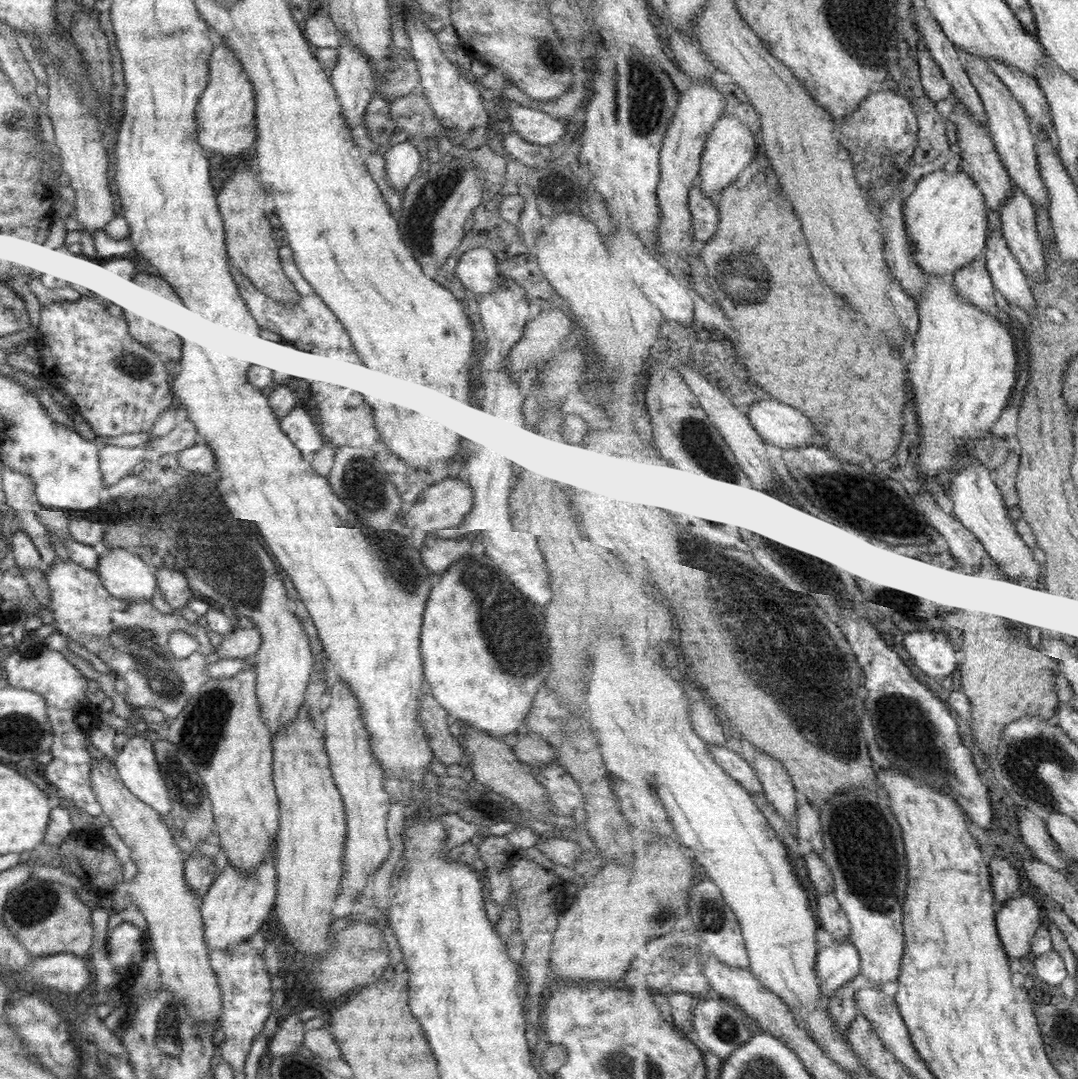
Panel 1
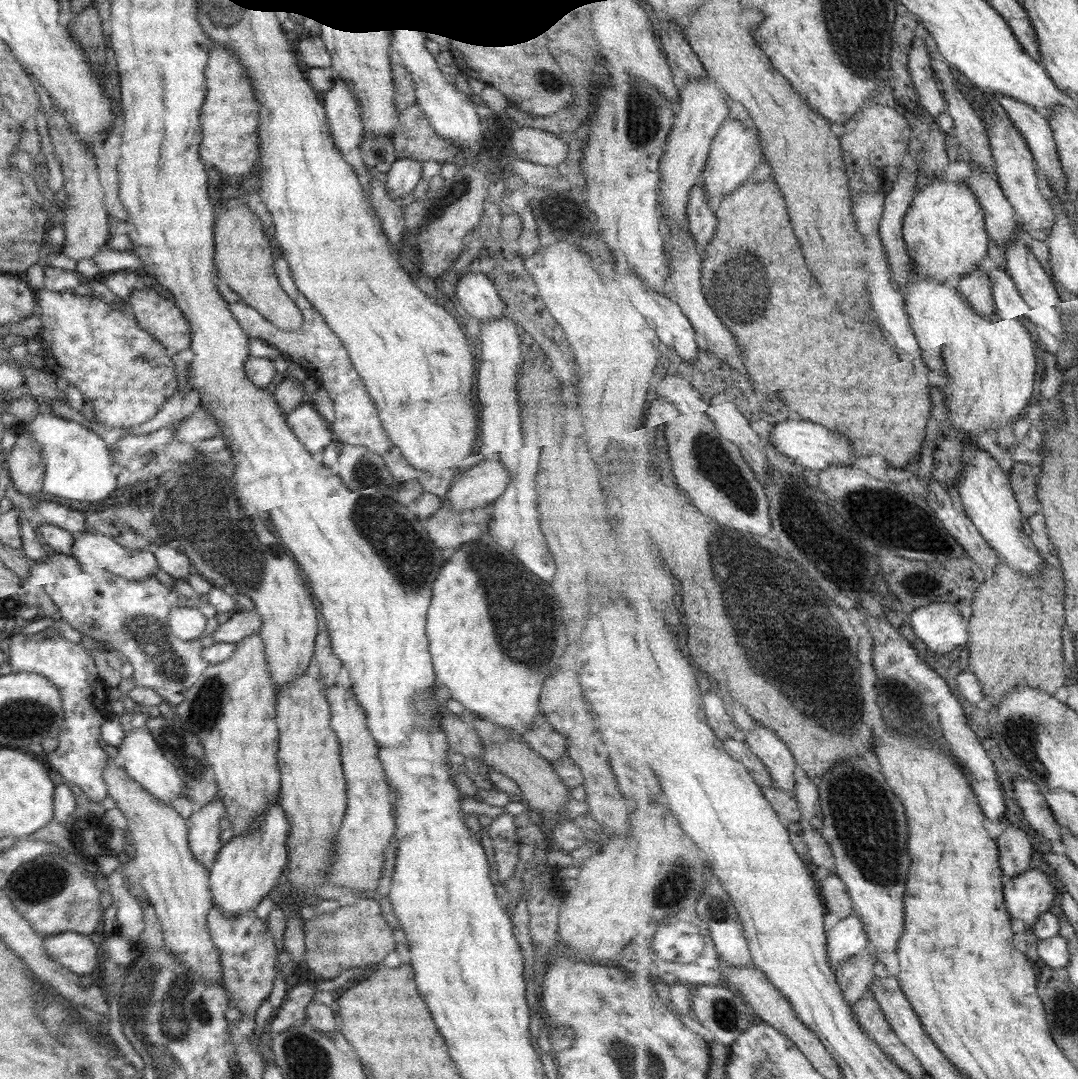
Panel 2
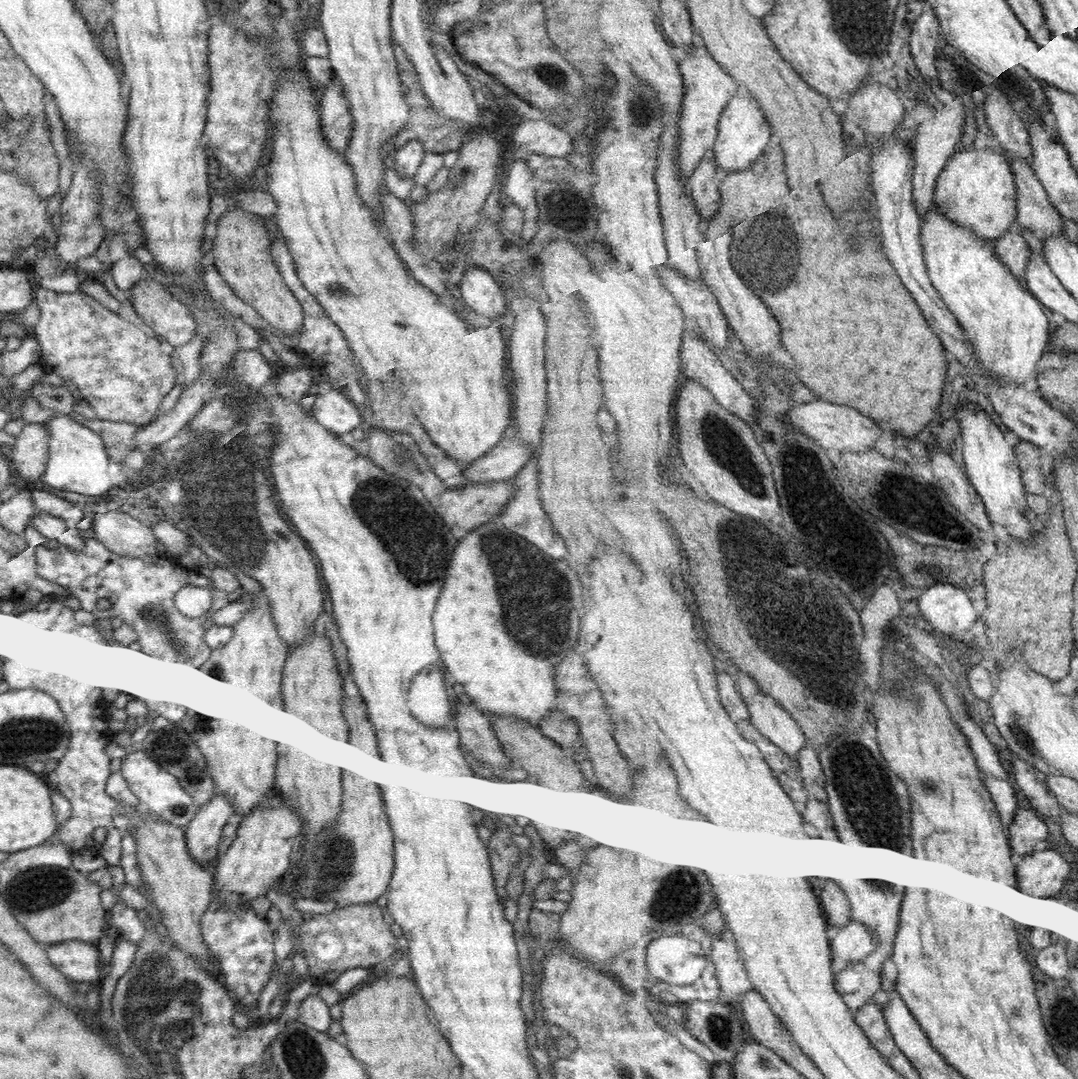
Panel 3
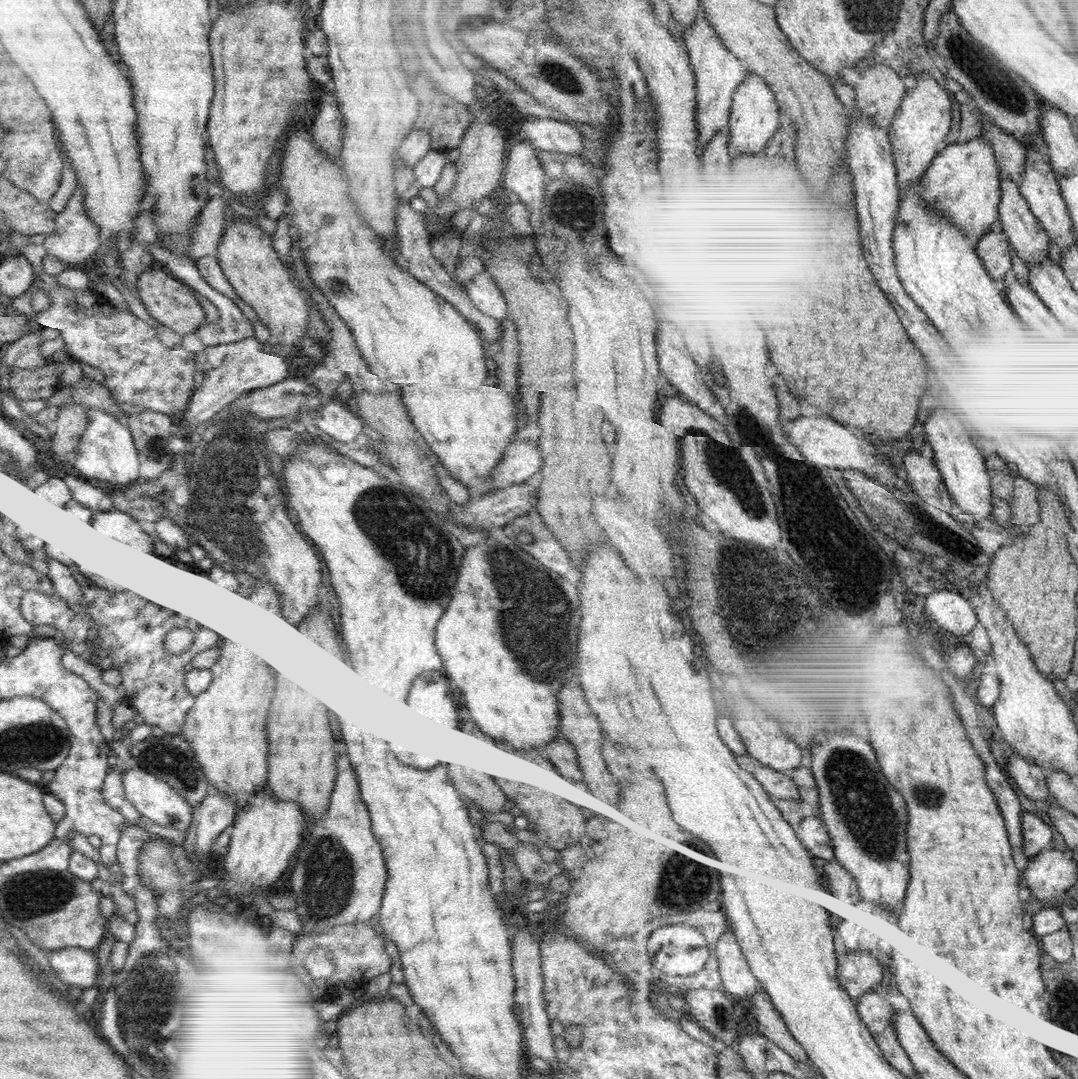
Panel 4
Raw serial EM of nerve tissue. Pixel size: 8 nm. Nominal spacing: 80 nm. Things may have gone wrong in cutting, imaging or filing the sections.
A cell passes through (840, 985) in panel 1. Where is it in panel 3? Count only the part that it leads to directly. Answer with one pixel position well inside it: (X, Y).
(856, 942)

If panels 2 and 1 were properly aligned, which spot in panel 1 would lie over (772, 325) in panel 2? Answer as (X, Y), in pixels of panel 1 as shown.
(776, 305)

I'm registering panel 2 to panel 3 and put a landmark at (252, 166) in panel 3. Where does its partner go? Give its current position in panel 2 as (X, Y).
(251, 176)

